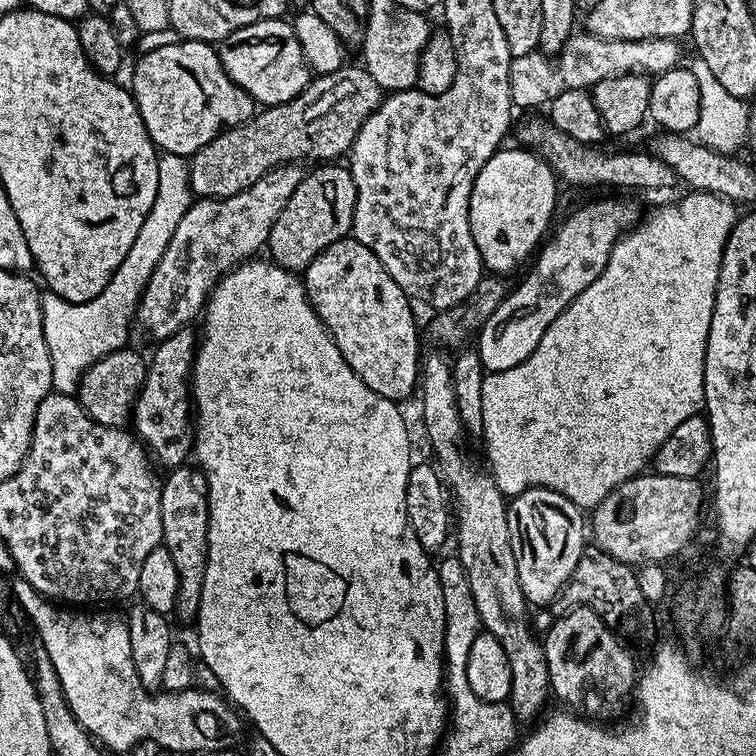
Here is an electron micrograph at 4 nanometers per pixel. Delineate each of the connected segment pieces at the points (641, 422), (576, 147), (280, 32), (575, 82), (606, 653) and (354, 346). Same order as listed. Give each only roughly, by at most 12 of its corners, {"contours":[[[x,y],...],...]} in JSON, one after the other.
{"contours":[[[737,205],[621,235],[482,382],[505,498],[582,510],[704,408]],[[544,118],[520,128],[563,183],[677,187],[651,151],[598,152]],[[259,20],[218,44],[226,74],[260,106],[310,79],[295,27]],[[580,31],[554,58],[513,59],[517,109],[567,88],[681,63],[674,40],[607,40]],[[594,610],[542,636],[548,687],[604,722],[633,699],[636,660]],[[362,242],[304,269],[312,308],[374,394],[422,364],[413,305]]]}

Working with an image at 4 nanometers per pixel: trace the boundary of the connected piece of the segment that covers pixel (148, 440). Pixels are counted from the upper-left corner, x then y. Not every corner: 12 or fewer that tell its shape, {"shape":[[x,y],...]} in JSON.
{"shape":[[197,333],[147,361],[131,427],[164,470],[194,448]]}

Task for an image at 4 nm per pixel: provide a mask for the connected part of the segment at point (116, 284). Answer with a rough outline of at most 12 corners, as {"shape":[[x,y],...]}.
{"shape":[[160,156],[130,254],[85,304],[43,293],[52,386],[129,343],[140,295],[194,202],[188,166]]}

